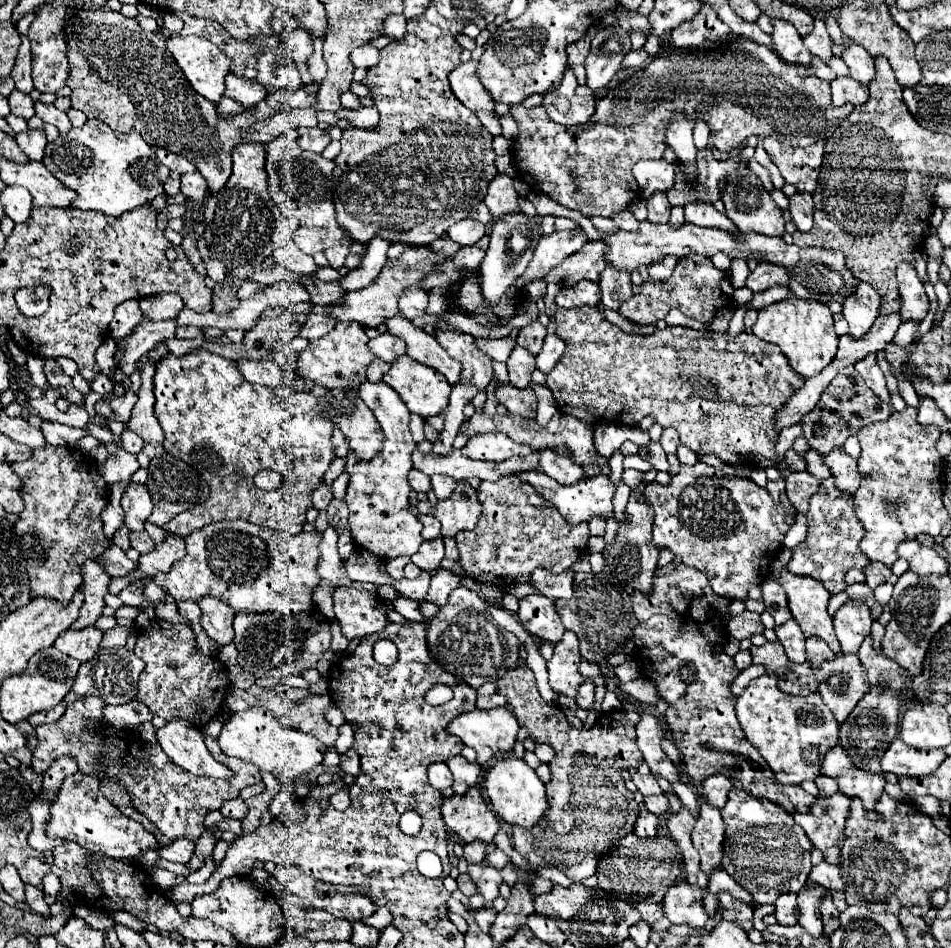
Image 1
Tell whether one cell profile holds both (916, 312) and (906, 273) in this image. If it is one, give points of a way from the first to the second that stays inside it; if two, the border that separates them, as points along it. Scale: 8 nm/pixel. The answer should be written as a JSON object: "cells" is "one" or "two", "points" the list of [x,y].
{"cells":"one","points":[[910,293]]}

